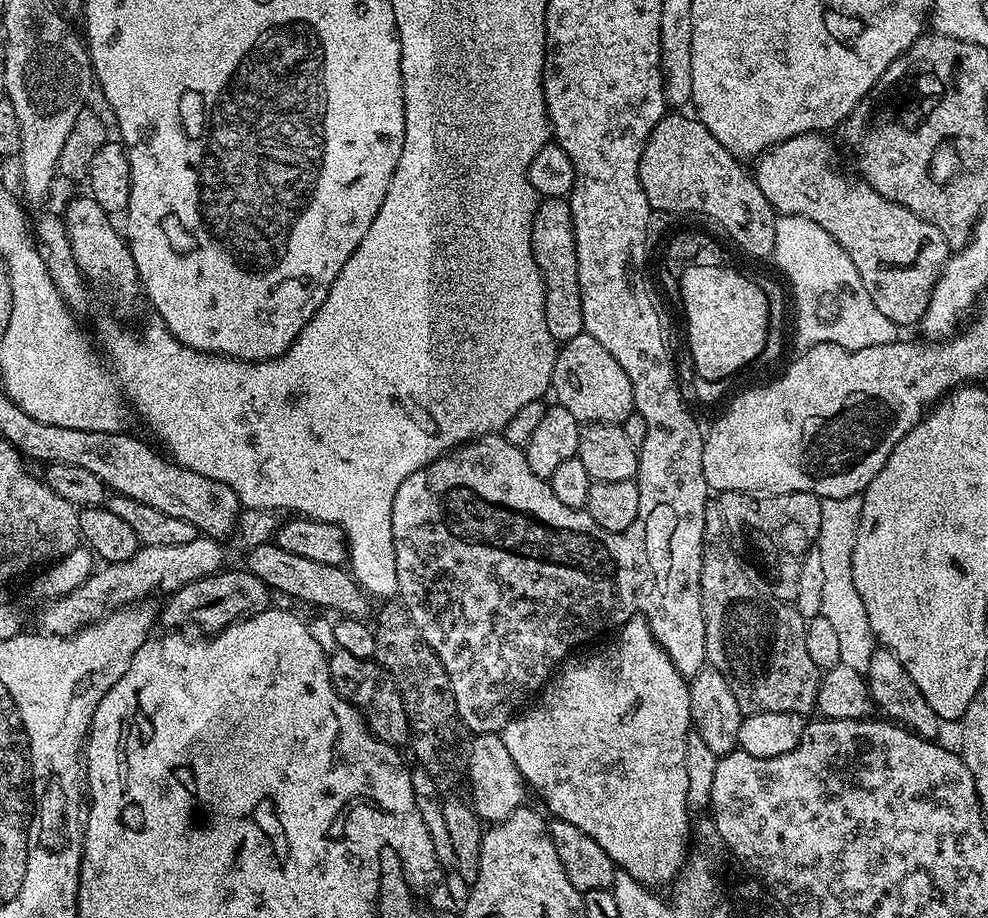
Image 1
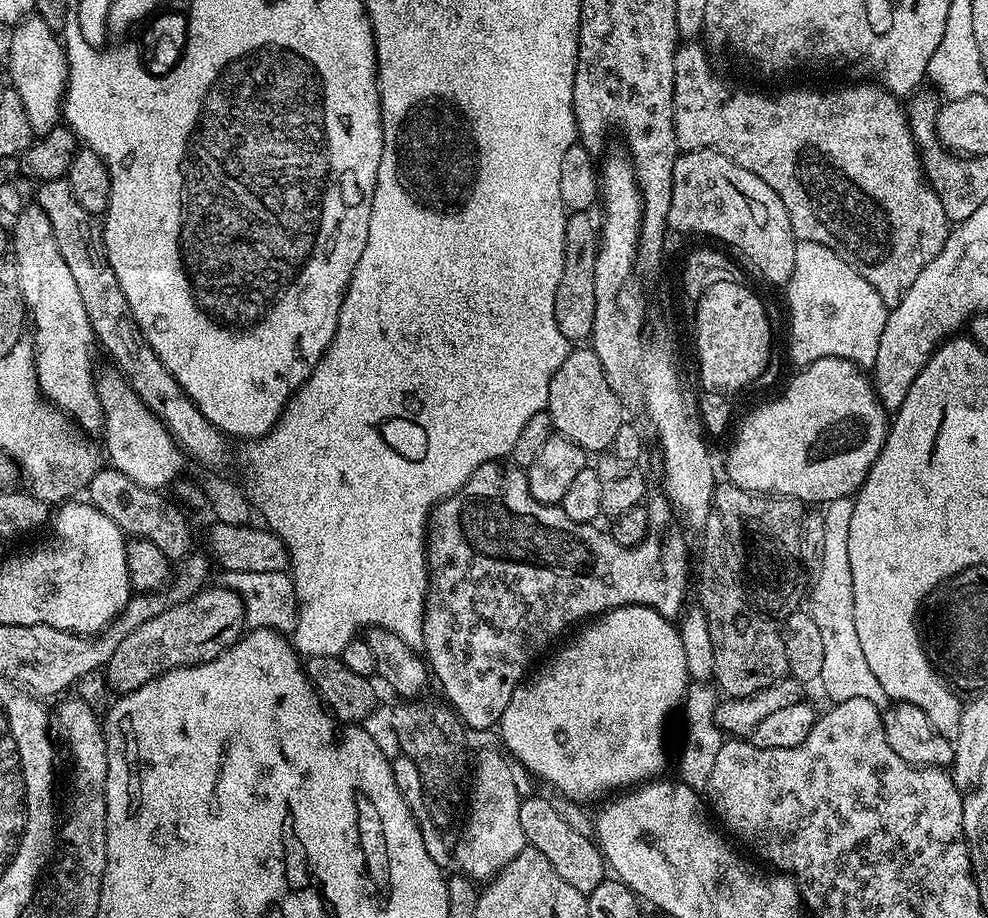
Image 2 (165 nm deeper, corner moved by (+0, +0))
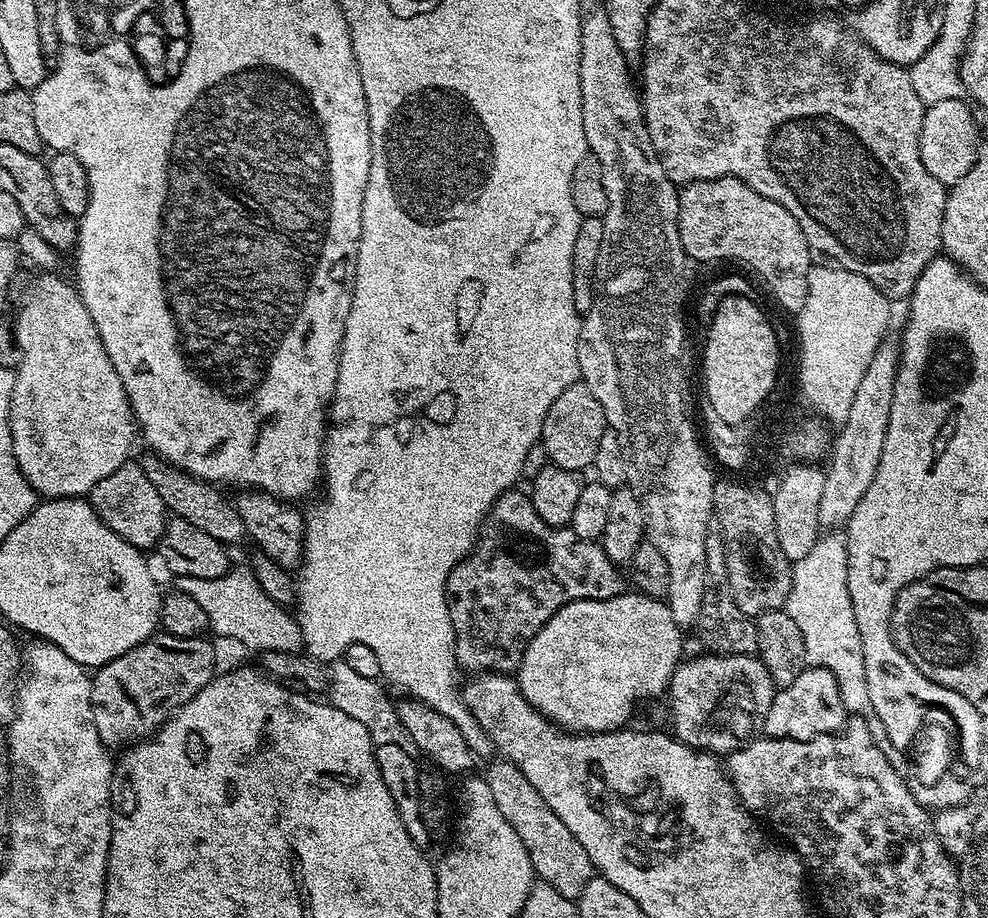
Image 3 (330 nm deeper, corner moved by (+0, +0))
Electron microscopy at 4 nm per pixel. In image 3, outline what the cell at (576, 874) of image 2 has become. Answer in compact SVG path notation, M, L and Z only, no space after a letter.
M503 758L493 759L492 762L486 771L486 779L494 793L494 802L506 822L514 826L518 838L522 838L522 846L526 846L526 854L530 854L533 873L543 883L554 886L558 894L579 901L582 890L586 890L586 882L590 882L594 875L590 854L586 854L582 842L570 834L562 818L558 818L558 814L546 806L542 794L538 794L538 790L526 782L526 774L522 774L518 766Z

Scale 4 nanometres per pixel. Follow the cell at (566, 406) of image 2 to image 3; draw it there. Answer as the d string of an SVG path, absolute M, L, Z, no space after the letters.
M577 382L566 386L566 390L562 390L558 398L554 398L554 406L550 406L546 422L542 426L540 443L543 444L549 461L555 467L580 474L583 473L583 468L591 469L594 454L598 454L598 442L607 427L606 414L602 414L598 398L590 394L590 386Z

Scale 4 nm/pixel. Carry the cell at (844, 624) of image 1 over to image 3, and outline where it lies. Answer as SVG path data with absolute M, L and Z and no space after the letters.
M825 531L823 535L819 537L819 540L813 546L813 549L810 550L809 554L801 560L797 560L793 563L792 593L788 599L786 610L790 614L790 618L794 618L794 622L797 624L799 632L802 633L802 642L806 642L806 658L808 659L808 664L814 668L825 668L826 670L830 670L830 674L834 674L834 678L838 682L838 690L842 694L845 713L864 720L866 726L873 732L873 734L879 733L881 727L878 722L878 714L874 714L874 705L870 702L870 689L866 686L866 662L862 662L862 634L858 634L858 622L854 618L854 606L850 606L850 590L848 589L848 537L843 531Z

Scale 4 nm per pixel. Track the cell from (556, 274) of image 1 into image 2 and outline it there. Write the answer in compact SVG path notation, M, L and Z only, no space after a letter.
M573 212L566 222L566 258L562 270L562 282L558 286L558 294L554 294L554 322L558 322L558 330L569 342L584 342L591 337L594 326L594 266L596 265L596 250L598 247L598 224L592 221L593 213Z

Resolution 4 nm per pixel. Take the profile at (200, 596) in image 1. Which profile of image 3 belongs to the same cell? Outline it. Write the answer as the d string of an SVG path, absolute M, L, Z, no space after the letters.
M157 634L134 646L134 650L126 650L126 654L95 669L92 709L94 726L98 726L98 738L102 738L104 747L120 750L129 742L156 735L176 709L190 702L198 690L212 681L215 664L216 652L208 638Z

